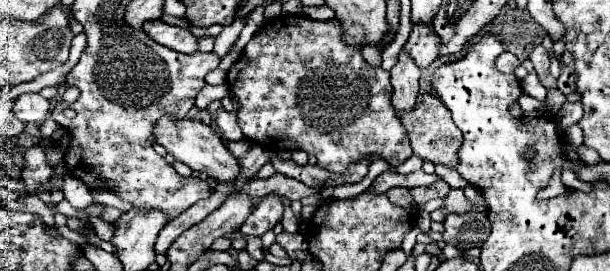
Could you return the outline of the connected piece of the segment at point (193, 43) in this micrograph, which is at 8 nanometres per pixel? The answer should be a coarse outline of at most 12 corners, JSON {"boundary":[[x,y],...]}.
{"boundary":[[163,20],[143,30],[161,46],[181,54],[199,50],[197,38]]}

